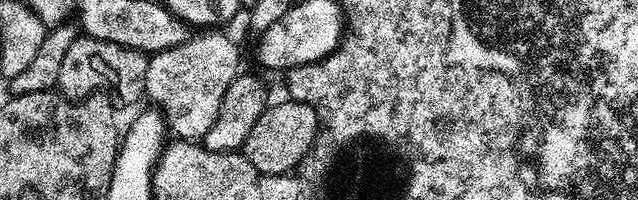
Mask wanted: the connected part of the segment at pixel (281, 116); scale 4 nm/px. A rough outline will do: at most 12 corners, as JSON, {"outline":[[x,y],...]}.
{"outline":[[271,103],[240,151],[262,175],[301,165],[317,133],[316,110]]}

